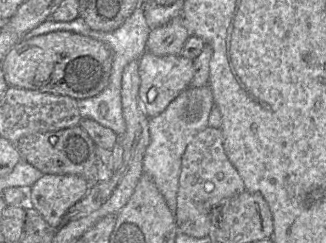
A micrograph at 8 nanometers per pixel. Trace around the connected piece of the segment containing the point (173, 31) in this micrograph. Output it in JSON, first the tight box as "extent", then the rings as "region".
{"extent":[146,16,189,56],"region":[[[177,16],[165,25],[150,30],[146,43],[147,52],[156,56],[177,55],[188,37],[189,32],[182,16]]]}

